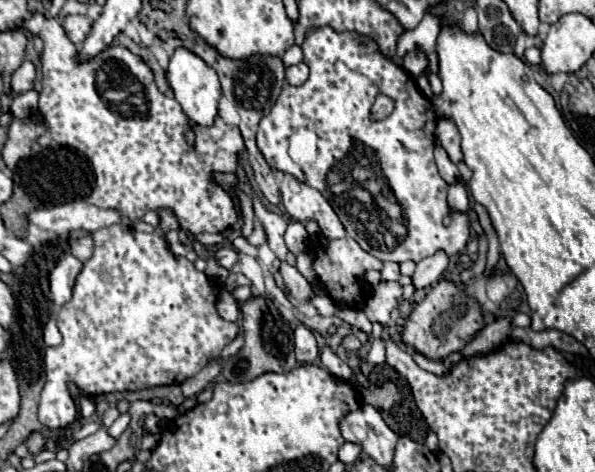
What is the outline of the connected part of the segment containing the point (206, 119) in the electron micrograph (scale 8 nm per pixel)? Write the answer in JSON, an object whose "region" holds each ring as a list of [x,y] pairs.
{"region":[[[177,48],[169,60],[167,80],[169,80],[169,86],[175,94],[175,100],[181,104],[187,118],[199,126],[213,126],[217,112],[219,112],[219,100],[223,94],[215,70],[209,68],[203,60],[199,60],[199,56],[187,52],[185,48]]]}

